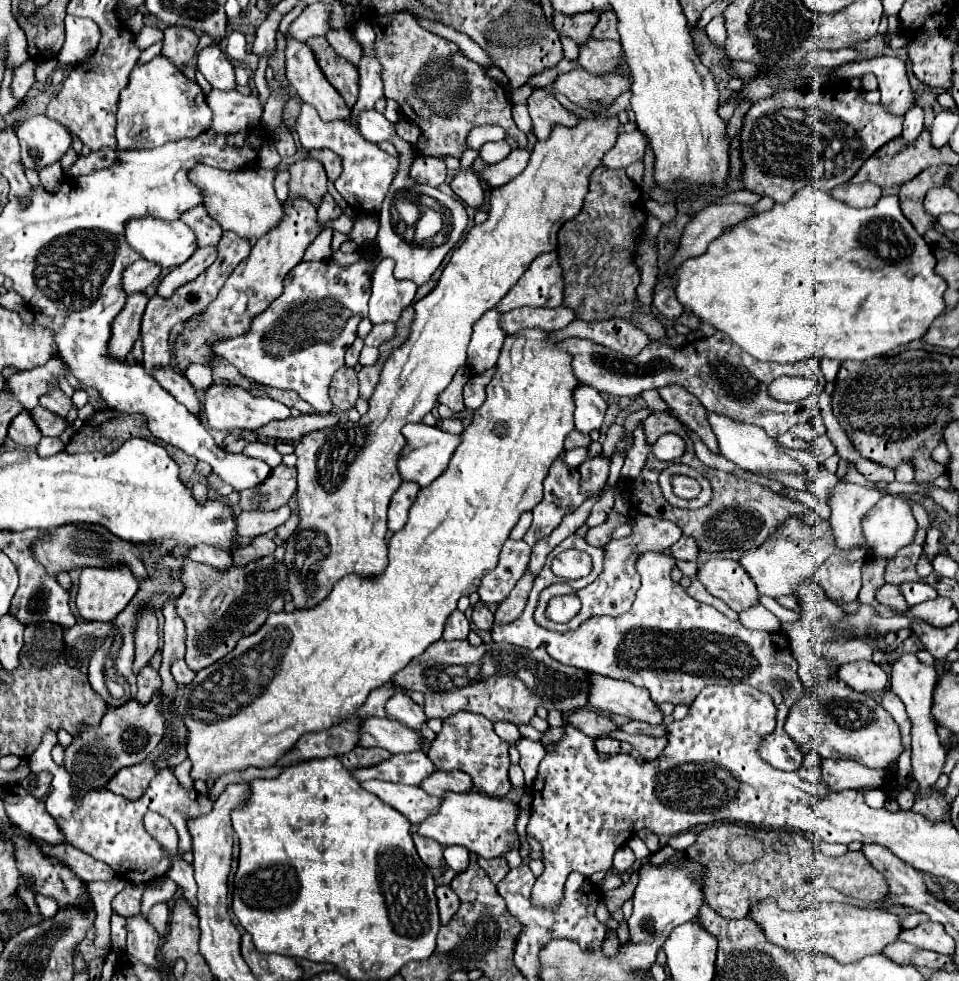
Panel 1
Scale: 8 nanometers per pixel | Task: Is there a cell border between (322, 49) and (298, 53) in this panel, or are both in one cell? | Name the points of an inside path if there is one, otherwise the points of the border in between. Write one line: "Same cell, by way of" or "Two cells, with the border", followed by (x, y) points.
Two cells, with the border (306, 43), (314, 51), (316, 60), (328, 82), (338, 90), (341, 97), (344, 98), (346, 106), (351, 109)

